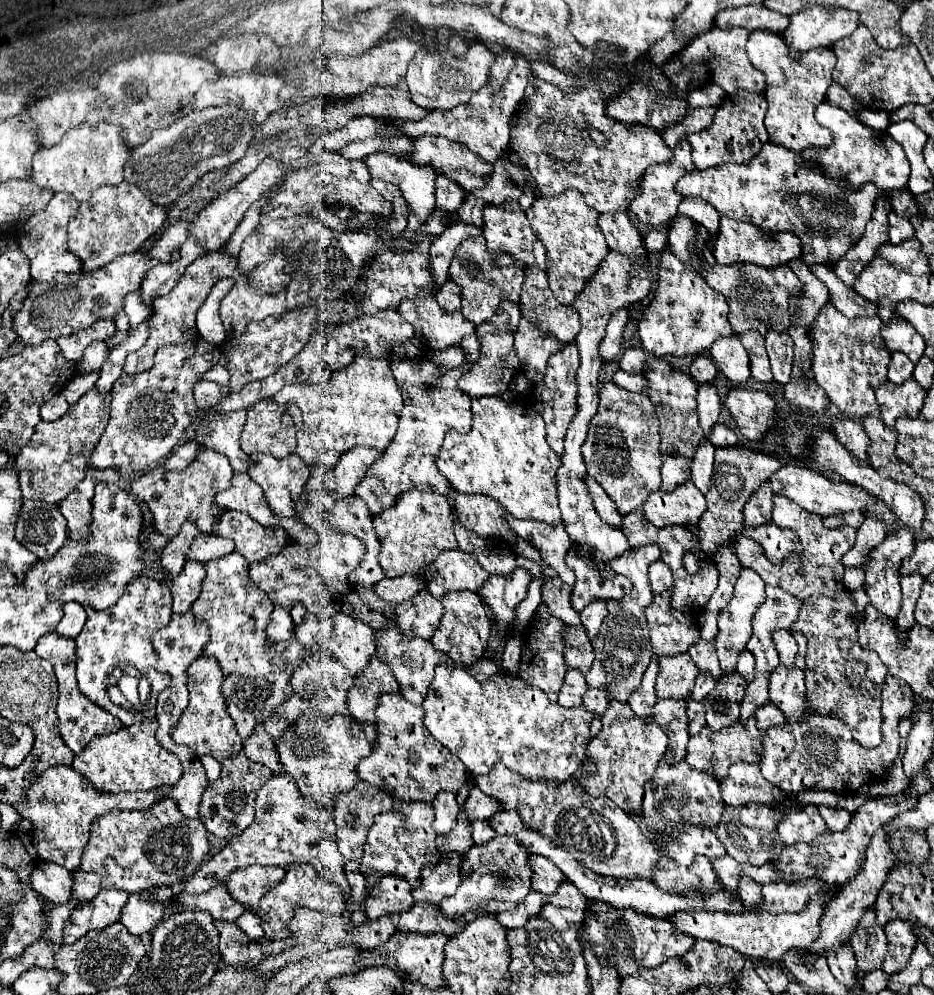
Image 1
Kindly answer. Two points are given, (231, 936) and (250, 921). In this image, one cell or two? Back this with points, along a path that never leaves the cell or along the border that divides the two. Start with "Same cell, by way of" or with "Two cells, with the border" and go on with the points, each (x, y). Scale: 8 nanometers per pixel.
Two cells, with the border (234, 923), (241, 931), (243, 931), (243, 933), (246, 933), (251, 939), (254, 939), (255, 941), (261, 943)

